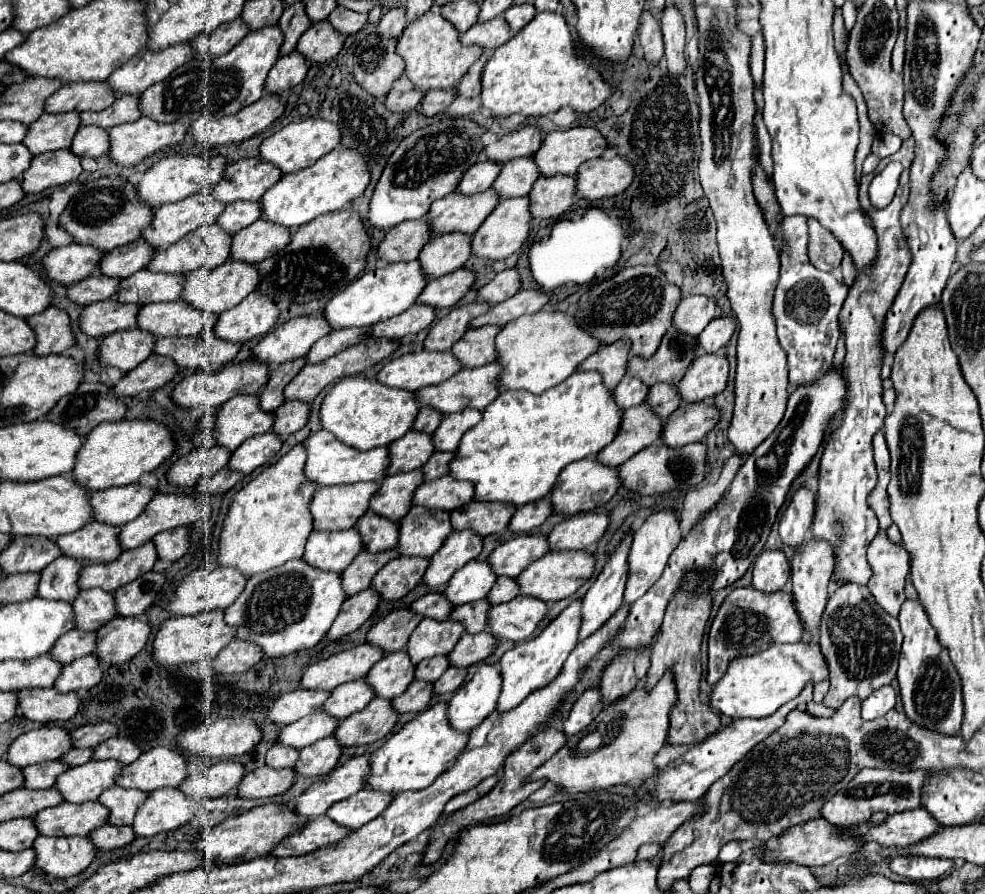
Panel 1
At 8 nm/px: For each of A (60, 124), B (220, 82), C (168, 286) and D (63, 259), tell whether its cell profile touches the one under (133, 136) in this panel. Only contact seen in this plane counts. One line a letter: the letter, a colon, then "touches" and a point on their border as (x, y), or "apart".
A: apart
B: touches (163, 122)
C: apart
D: apart

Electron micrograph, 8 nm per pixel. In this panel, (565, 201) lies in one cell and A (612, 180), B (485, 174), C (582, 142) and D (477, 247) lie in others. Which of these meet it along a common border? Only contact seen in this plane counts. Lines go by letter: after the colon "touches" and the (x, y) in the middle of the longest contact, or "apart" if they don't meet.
A: touches (574, 187)
B: apart
C: touches (557, 174)
D: touches (529, 209)

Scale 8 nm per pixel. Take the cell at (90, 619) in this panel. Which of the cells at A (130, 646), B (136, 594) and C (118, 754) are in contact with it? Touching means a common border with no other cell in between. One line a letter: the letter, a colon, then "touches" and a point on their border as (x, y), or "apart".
A: touches (104, 624)
B: touches (114, 605)
C: apart

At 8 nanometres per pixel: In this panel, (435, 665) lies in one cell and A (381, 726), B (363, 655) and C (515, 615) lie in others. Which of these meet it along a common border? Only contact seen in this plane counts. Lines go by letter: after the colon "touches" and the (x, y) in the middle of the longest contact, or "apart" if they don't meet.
A: apart
B: apart
C: apart

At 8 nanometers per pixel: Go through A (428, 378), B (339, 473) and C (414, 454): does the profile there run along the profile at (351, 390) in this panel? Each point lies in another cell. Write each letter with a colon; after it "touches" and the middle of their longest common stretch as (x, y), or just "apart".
A: touches (392, 386)
B: touches (350, 446)
C: touches (399, 437)

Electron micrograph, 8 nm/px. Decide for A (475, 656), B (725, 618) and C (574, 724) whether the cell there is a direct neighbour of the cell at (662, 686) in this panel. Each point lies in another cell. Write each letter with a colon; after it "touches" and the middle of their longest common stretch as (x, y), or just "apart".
A: apart
B: apart
C: touches (589, 723)

